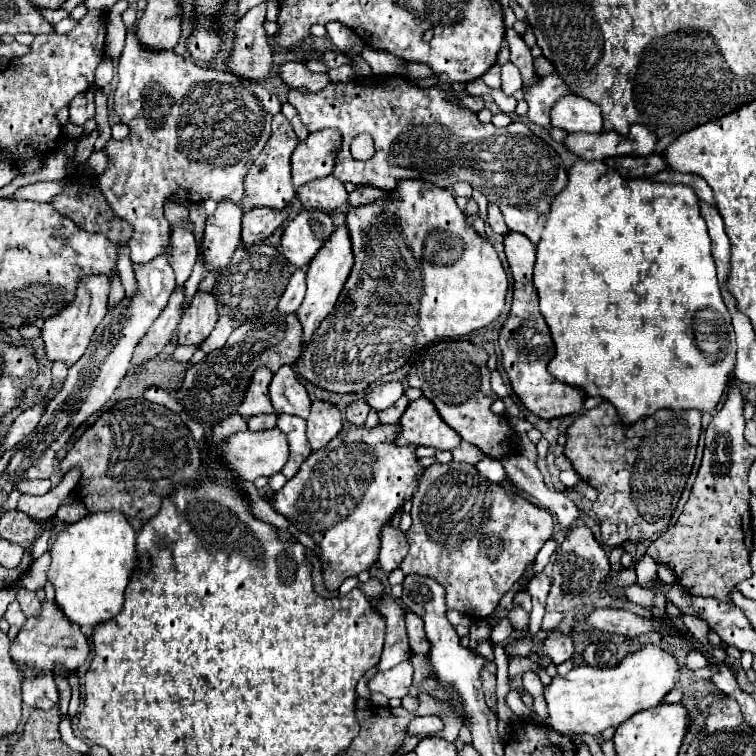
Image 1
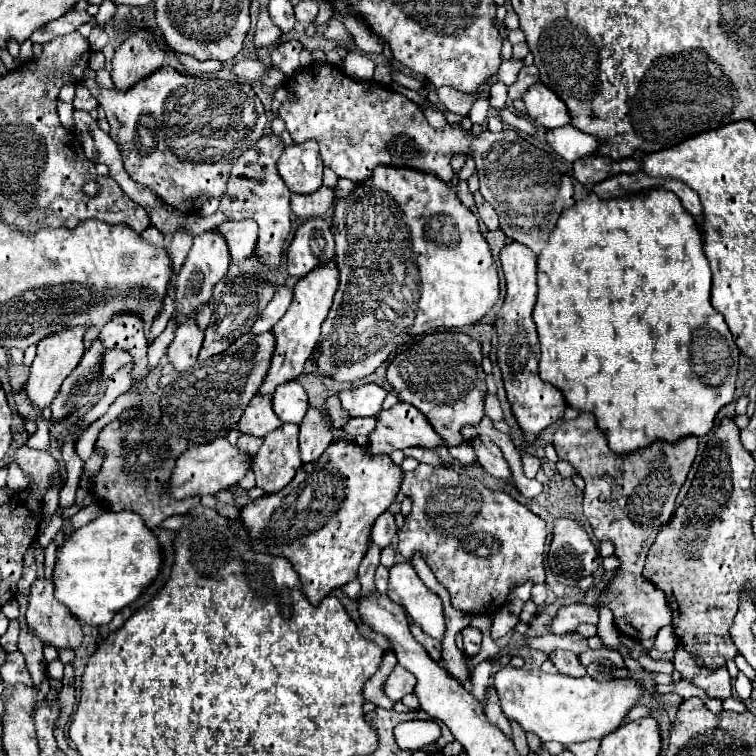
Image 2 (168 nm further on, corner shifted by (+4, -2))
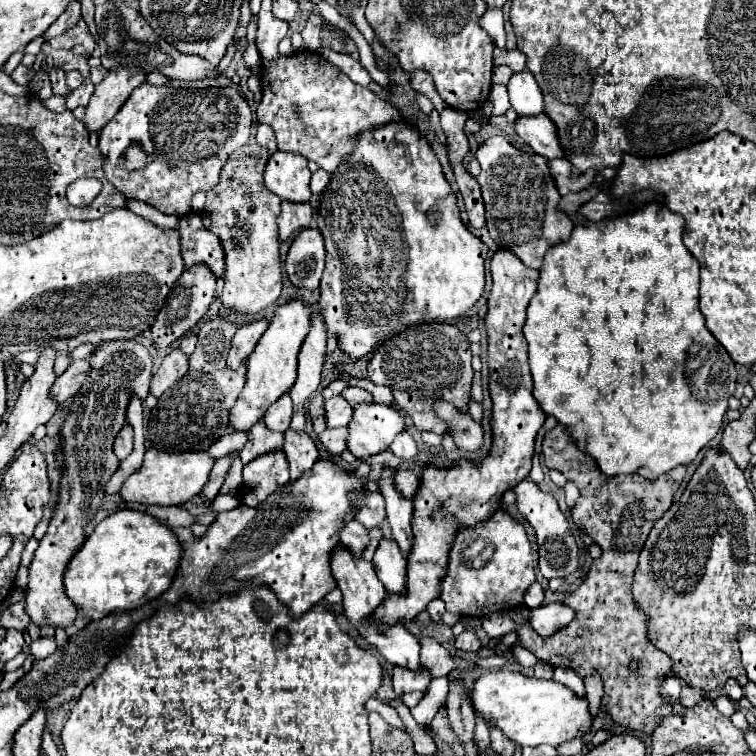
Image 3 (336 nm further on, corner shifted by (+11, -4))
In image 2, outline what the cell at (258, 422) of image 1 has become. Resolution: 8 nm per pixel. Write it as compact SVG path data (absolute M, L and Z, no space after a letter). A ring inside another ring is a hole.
M240 434L240 438L238 438L238 448L244 450L244 452L248 452L250 456L254 456L260 450L260 444L262 444L262 440L256 440L256 436Z

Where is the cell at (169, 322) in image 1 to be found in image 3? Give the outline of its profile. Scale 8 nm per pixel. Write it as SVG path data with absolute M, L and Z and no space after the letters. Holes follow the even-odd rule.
M77 360L77 362L71 362L69 368L63 372L63 376L59 376L51 388L51 398L61 404L65 402L67 398L71 398L79 388L81 388L81 382L87 378L87 372L89 372L89 362L87 360Z

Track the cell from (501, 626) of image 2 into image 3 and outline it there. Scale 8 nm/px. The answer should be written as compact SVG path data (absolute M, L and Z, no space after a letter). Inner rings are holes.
M561 424L545 434L543 460L549 470L559 470L579 488L581 496L571 510L571 518L579 528L587 530L587 534L601 546L603 552L591 562L581 586L563 598L563 604L575 610L575 620L571 620L557 634L542 638L529 623L515 624L507 612L493 612L485 616L483 630L489 638L501 638L515 630L519 644L533 652L537 660L555 668L571 668L581 678L599 674L603 678L601 706L611 720L627 732L651 734L657 728L661 716L669 714L669 704L659 698L659 686L671 674L673 660L649 642L645 634L647 618L633 602L631 582L647 534L653 524L671 508L673 496L683 482L685 466L677 466L655 480L647 480L639 474L633 474L633 478L607 478L599 472L591 456L577 450ZM633 660L637 662L637 670L629 668Z

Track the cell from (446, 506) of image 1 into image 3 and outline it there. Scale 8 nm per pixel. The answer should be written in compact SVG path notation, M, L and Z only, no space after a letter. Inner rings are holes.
M497 510L489 520L477 524L475 528L463 528L457 532L455 544L449 552L449 572L441 582L441 600L447 604L447 612L461 614L465 618L483 618L491 612L513 610L523 604L525 590L535 582L535 568L531 556L531 544L523 524L515 522L507 512Z

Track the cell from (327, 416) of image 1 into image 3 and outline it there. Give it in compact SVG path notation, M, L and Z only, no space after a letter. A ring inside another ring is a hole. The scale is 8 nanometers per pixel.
M285 432L285 446L283 446L285 458L289 462L291 470L291 482L295 482L303 472L311 470L313 464L319 458L315 442L305 432Z

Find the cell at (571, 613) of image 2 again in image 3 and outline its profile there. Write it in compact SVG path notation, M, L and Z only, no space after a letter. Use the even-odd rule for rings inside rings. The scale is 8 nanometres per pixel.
M561 602L543 604L529 610L529 624L539 636L553 636L557 630L565 628L575 618L575 612Z

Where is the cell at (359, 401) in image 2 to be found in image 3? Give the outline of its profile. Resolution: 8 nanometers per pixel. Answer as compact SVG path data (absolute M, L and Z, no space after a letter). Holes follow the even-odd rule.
M333 396L325 400L325 424L327 428L347 426L353 416L353 406L343 396Z

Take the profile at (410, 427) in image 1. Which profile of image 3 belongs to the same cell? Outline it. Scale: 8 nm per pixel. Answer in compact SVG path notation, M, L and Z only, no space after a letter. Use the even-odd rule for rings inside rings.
M357 404L349 422L347 450L365 460L389 448L393 438L405 430L401 414L387 404Z

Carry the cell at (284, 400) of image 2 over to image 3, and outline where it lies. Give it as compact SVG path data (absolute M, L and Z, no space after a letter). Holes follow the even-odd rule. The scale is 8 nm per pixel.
M283 394L265 414L265 426L269 430L277 430L277 432L285 432L289 428L289 422L291 422L291 414L293 414L293 408L291 408L291 396L289 394Z

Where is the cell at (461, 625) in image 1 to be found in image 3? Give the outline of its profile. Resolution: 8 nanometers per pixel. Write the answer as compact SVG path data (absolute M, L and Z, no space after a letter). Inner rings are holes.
M465 630L463 634L459 634L455 638L455 648L463 650L463 652L477 652L477 650L481 650L481 642L473 630Z

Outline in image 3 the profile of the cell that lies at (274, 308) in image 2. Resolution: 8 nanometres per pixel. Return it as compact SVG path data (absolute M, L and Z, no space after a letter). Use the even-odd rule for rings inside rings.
M255 320L255 322L247 322L245 326L241 326L235 336L233 336L233 344L227 356L227 368L229 370L237 370L253 352L253 348L257 346L261 334L267 330L269 322L267 320Z

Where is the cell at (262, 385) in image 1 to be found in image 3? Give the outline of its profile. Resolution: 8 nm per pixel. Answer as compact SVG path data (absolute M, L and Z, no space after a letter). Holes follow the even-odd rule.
M259 420L249 430L249 442L241 450L243 464L249 464L251 458L257 458L259 454L269 454L269 450L281 450L283 448L283 434L267 430L265 422Z

